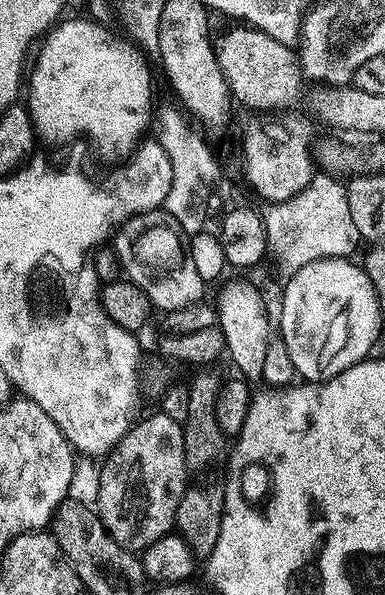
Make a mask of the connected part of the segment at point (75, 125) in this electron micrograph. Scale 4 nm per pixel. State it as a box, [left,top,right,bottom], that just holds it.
[25,18,151,162]

